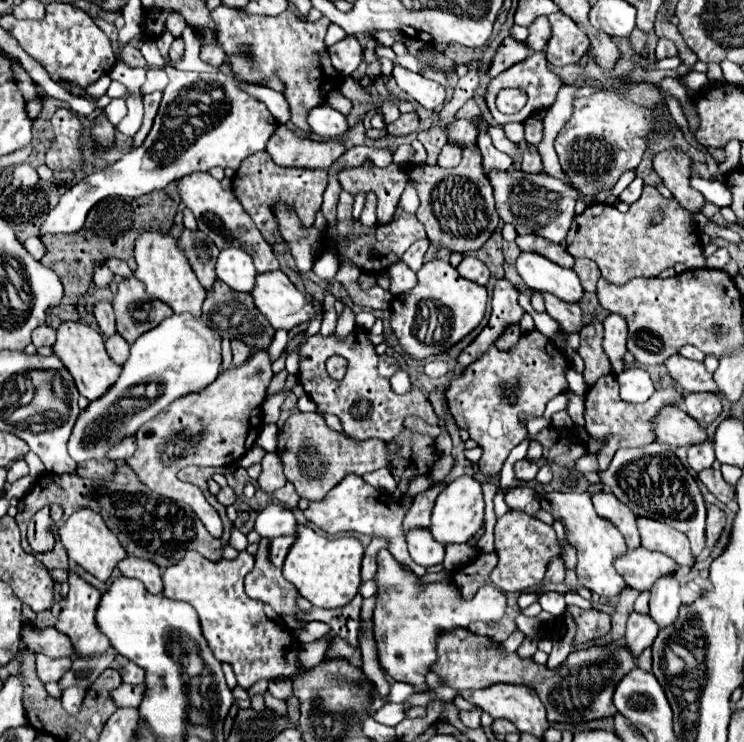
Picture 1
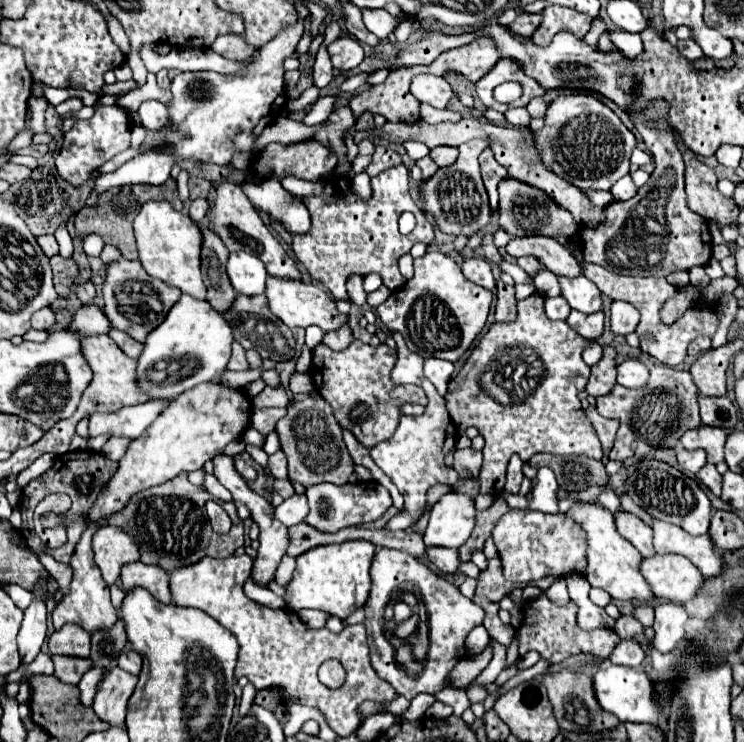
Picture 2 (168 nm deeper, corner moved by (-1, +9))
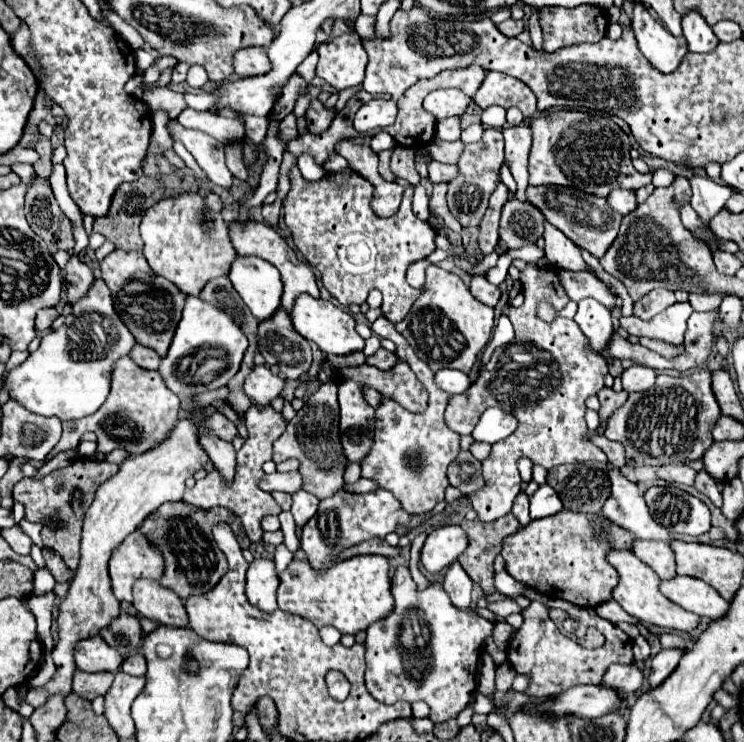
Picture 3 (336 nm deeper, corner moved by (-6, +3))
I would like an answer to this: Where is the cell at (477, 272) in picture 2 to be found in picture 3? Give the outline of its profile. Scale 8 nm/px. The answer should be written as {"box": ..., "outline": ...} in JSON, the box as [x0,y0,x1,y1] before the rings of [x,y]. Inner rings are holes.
{"box":[470,276,502,308],"outline":[[[474,276],[470,280],[470,292],[478,302],[482,302],[486,306],[492,306],[492,308],[498,304],[498,300],[502,296],[498,286],[492,286],[484,276]]]}

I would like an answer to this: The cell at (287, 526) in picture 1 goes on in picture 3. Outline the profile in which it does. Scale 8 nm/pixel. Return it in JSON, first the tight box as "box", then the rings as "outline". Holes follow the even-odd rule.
{"box":[292,490,318,526],"outline":[[[296,490],[292,494],[292,514],[294,514],[294,520],[298,526],[304,526],[318,510],[318,498],[316,496],[310,496],[310,492],[306,490]]]}

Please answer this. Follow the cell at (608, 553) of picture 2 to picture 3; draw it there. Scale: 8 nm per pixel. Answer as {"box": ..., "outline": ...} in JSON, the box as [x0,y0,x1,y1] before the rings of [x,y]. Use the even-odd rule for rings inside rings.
{"box":[608,550,700,632],"outline":[[[612,550],[608,554],[608,562],[620,574],[620,584],[614,588],[612,598],[630,616],[636,616],[638,620],[642,620],[646,624],[654,624],[654,626],[670,628],[670,630],[678,630],[678,632],[690,632],[690,630],[694,630],[700,624],[700,616],[686,612],[684,608],[676,606],[666,596],[662,596],[662,592],[660,592],[660,582],[662,580],[656,576],[656,572],[650,566],[646,566],[642,560],[638,560],[634,556],[634,552],[628,552],[628,550]]]}

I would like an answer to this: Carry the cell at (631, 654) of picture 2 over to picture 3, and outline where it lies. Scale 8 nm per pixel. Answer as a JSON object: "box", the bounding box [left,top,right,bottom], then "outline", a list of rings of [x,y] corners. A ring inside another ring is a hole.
{"box":[602,664,642,698],"outline":[[[612,664],[606,670],[606,676],[602,676],[602,686],[620,692],[618,696],[628,698],[632,692],[636,692],[642,686],[642,672],[636,668],[636,664]]]}

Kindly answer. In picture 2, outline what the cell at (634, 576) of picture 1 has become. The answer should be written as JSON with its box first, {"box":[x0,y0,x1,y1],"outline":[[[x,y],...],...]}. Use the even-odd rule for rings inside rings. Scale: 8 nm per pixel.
{"box":[639,554,701,602],"outline":[[[653,554],[639,566],[657,598],[687,602],[701,588],[701,572],[679,554]]]}

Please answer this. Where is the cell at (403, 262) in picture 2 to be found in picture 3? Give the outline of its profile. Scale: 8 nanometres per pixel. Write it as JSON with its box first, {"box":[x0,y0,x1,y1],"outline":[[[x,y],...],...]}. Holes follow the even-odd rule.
{"box":[406,260,428,288],"outline":[[[420,260],[420,262],[414,262],[410,268],[408,268],[408,272],[406,272],[406,280],[408,280],[408,284],[410,286],[414,286],[414,288],[420,288],[422,284],[424,284],[424,270],[428,268],[428,260]]]}

